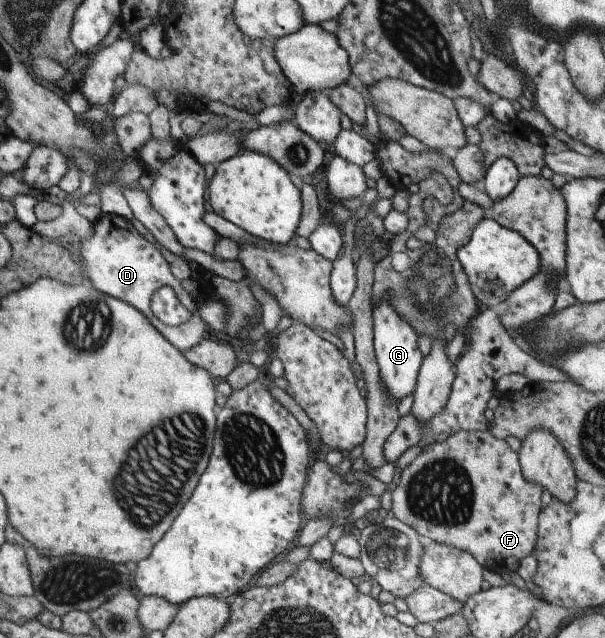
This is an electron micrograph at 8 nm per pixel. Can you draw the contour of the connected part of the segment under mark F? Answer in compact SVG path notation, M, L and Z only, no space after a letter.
M489 431L455 433L441 442L431 443L405 467L400 483L386 502L396 518L413 527L423 539L458 547L493 572L508 570L534 550L541 504L542 488L521 476L517 456L504 440Z

